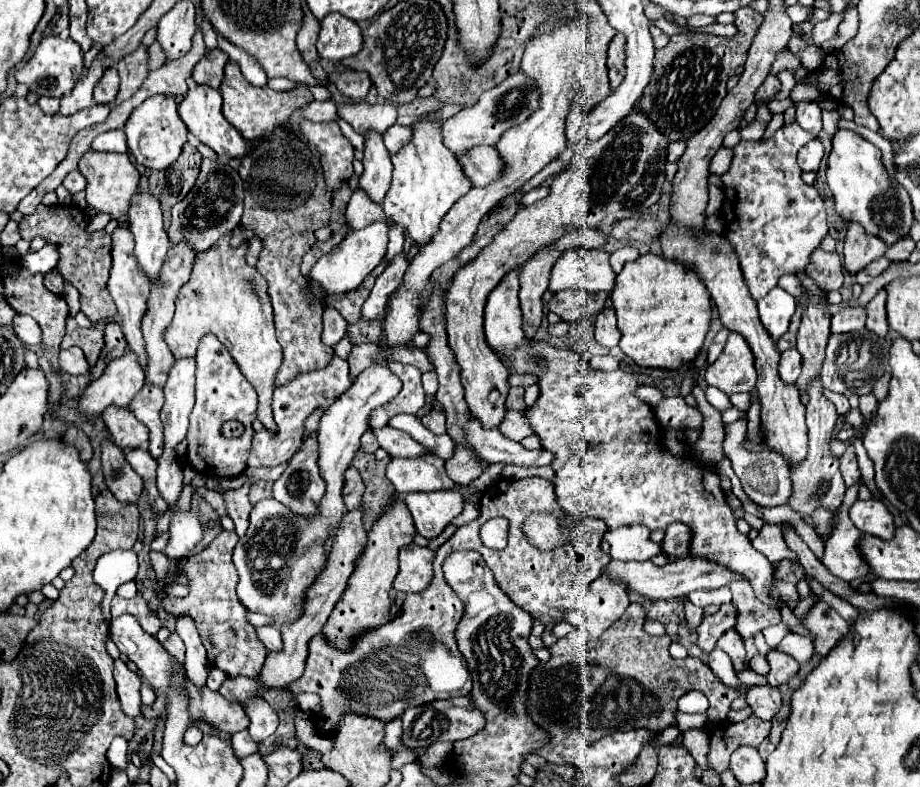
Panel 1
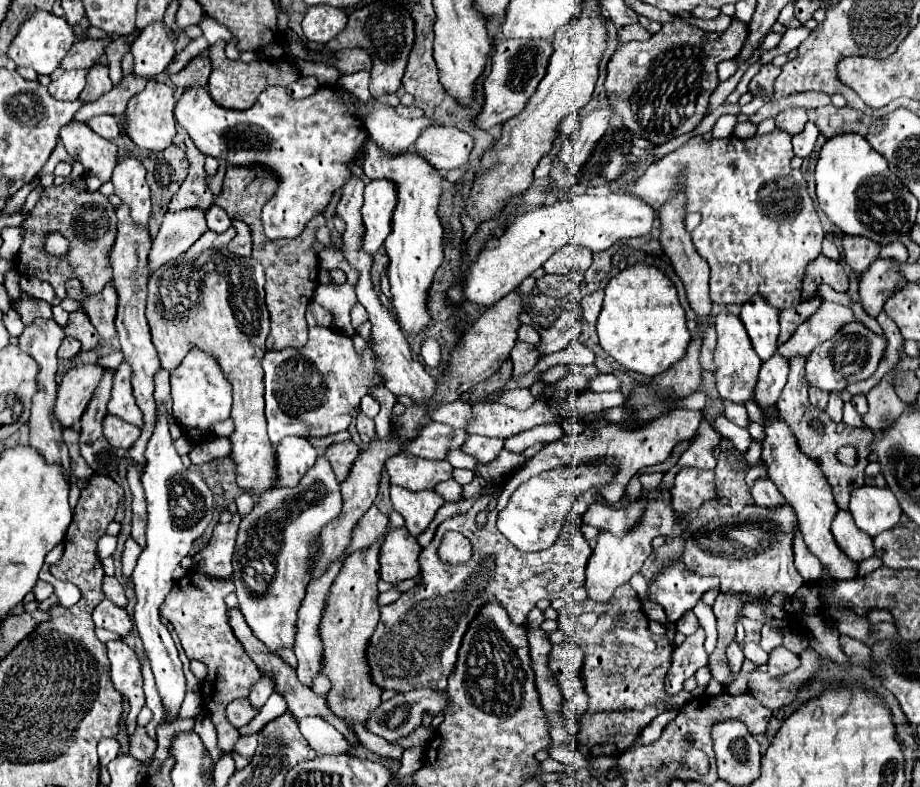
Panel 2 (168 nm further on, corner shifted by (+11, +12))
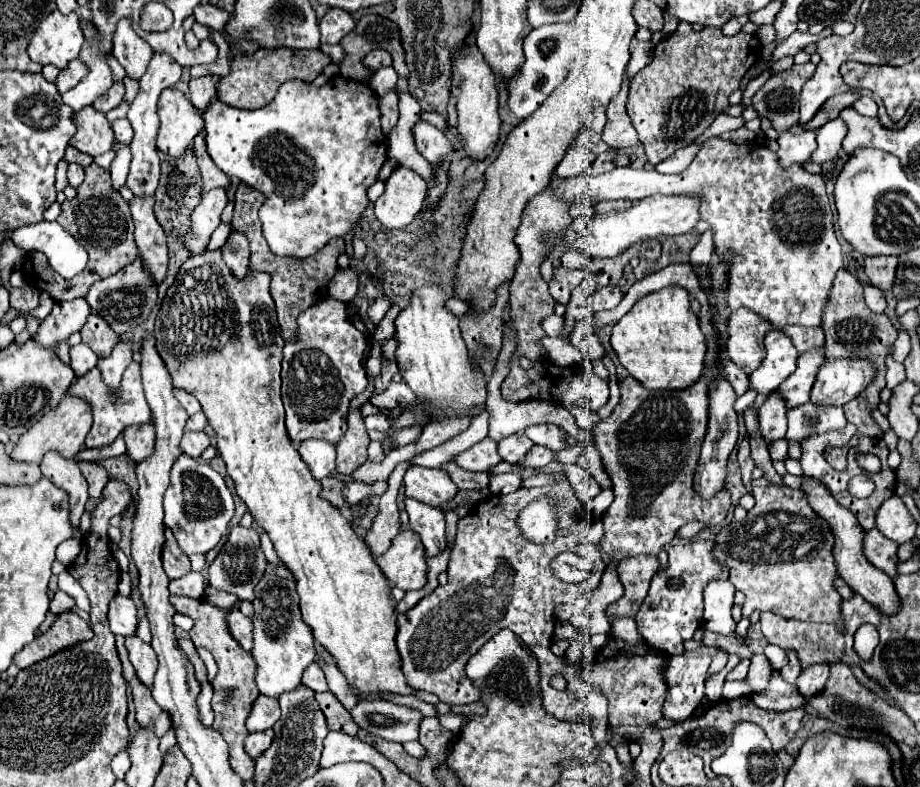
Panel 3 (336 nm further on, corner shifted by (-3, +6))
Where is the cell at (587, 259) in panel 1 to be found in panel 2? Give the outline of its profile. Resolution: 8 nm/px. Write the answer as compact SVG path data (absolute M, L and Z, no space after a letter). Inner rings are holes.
M561 247L561 251L553 253L543 269L545 273L555 273L555 275L561 275L561 273L571 273L571 271L587 271L591 267L591 251L587 247Z

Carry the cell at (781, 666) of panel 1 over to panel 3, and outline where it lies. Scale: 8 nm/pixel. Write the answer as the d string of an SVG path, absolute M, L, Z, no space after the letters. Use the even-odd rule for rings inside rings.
M813 665L805 671L801 671L797 679L797 689L803 693L803 697L815 697L815 693L821 693L827 685L829 667L827 665Z

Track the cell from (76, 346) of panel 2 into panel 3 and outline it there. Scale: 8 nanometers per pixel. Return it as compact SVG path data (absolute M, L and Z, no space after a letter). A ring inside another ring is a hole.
M79 343L79 345L71 347L71 369L75 371L77 377L91 371L97 365L97 359L99 357L85 343Z

